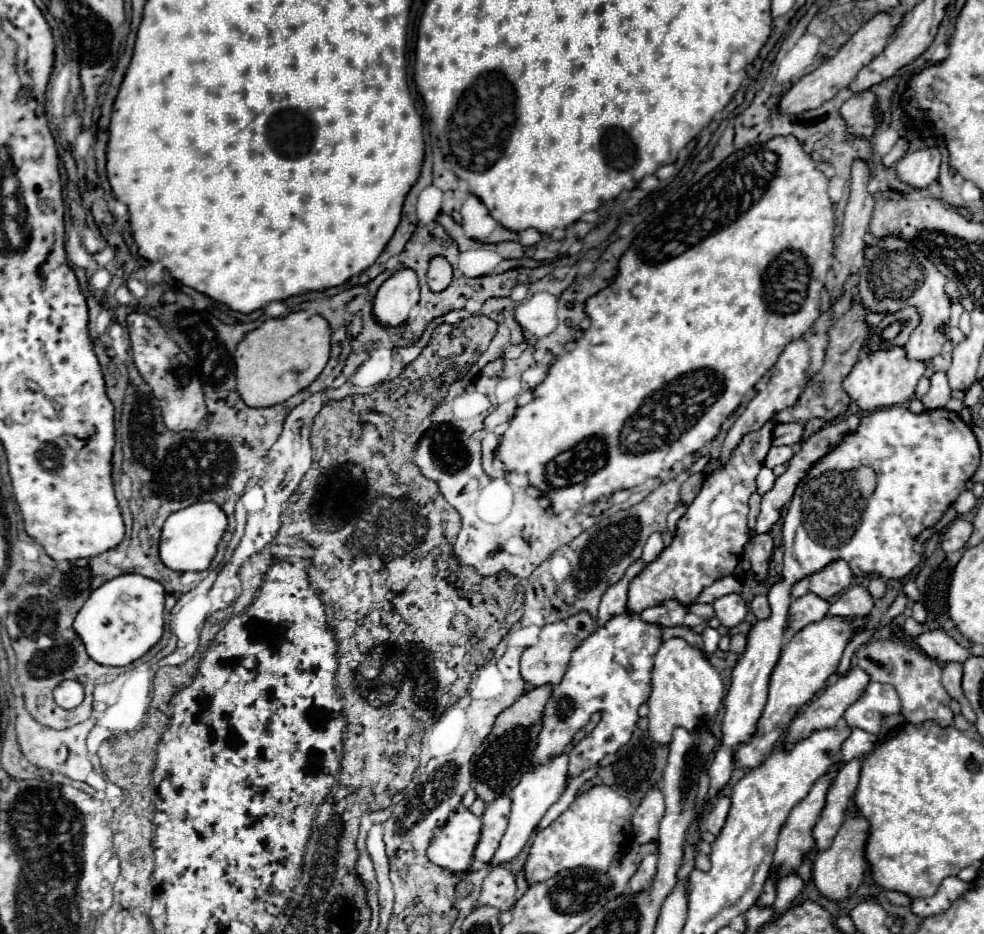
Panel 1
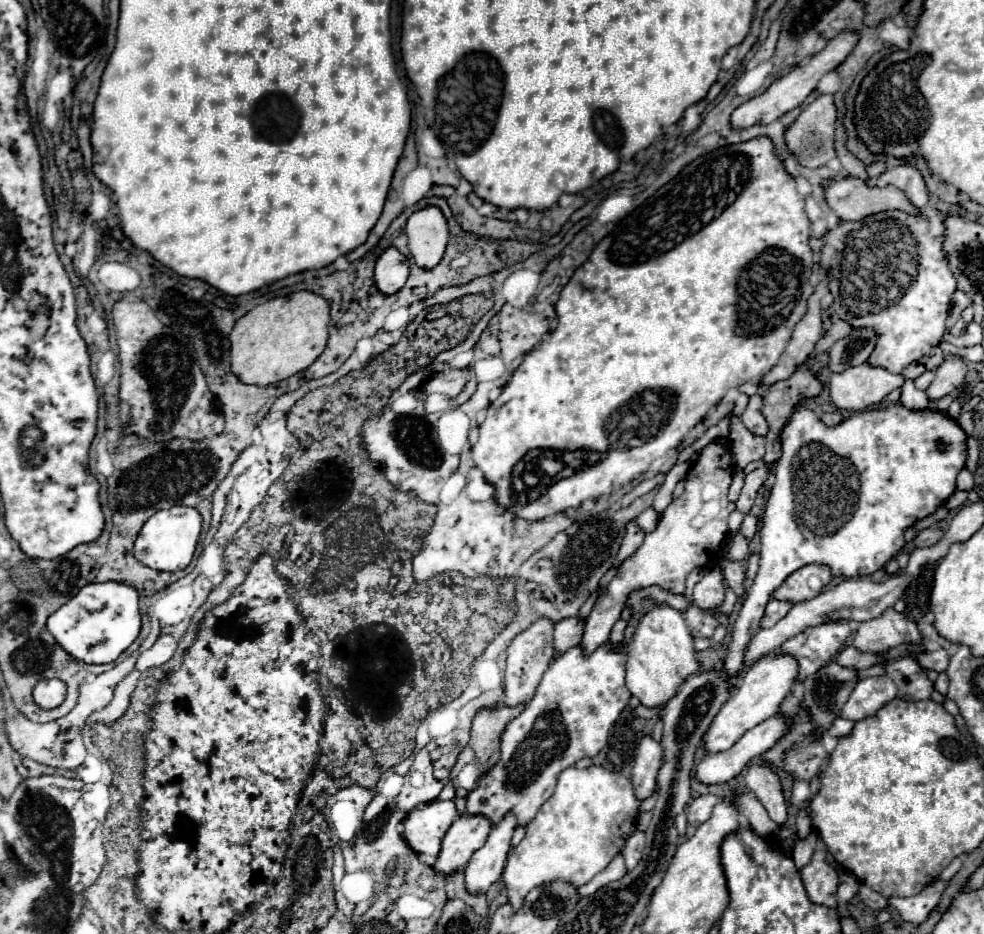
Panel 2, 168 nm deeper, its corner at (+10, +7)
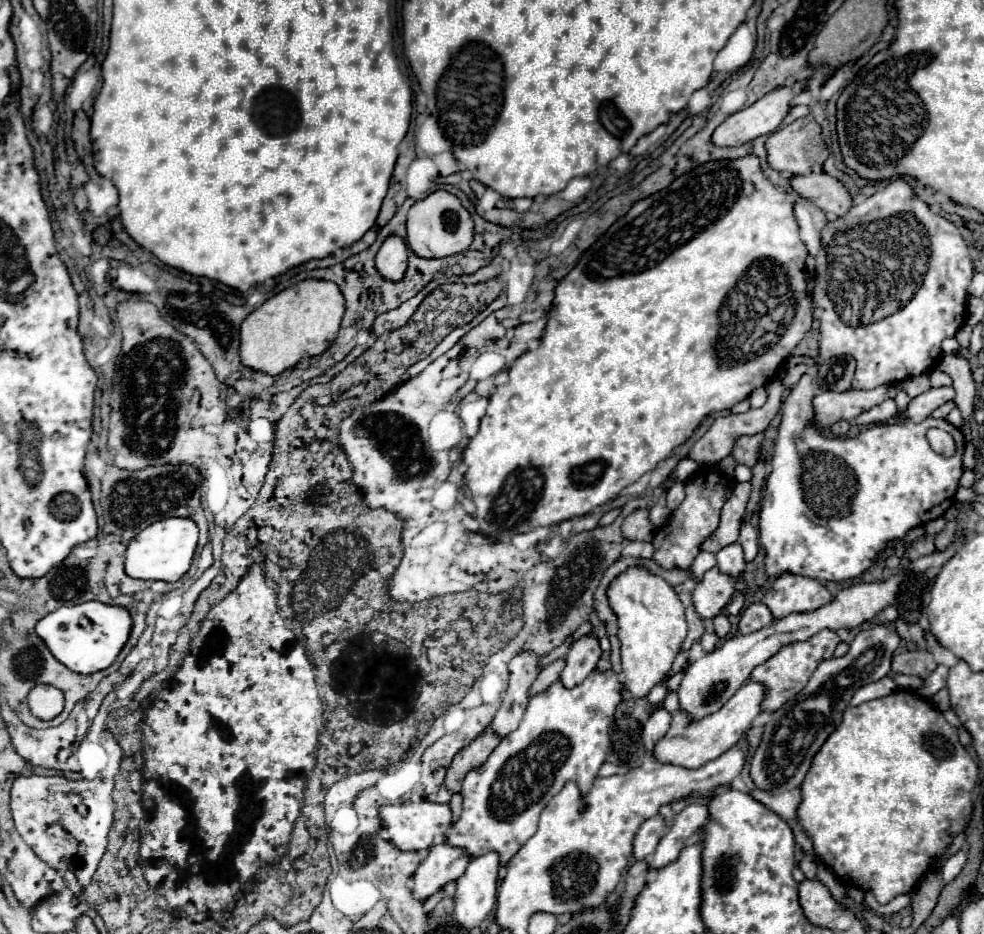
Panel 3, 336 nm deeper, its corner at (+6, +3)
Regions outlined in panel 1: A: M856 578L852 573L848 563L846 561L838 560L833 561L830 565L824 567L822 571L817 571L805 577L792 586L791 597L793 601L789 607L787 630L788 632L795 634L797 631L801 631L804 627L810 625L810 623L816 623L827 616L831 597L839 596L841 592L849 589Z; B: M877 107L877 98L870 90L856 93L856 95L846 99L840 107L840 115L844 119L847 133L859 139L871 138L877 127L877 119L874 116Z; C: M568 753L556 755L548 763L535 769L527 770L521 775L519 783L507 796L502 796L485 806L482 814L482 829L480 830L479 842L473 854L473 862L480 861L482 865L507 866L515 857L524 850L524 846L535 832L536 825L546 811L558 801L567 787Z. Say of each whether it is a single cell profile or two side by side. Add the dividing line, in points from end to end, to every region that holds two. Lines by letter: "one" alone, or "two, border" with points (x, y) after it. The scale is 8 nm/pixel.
A: two, border (793, 598), (811, 592), (827, 600)
B: one
C: two, border (507, 796), (510, 802), (508, 821), (499, 844), (493, 853), (492, 862)

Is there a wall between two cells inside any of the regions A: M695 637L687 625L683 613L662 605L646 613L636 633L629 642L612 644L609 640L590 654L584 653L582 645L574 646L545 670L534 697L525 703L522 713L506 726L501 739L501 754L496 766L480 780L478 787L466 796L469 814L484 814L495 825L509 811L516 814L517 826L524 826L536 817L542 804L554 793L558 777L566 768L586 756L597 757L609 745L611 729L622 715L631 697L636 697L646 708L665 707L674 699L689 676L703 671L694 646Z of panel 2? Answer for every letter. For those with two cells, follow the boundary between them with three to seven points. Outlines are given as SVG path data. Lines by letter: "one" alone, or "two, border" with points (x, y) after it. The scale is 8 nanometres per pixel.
A: two, border (627, 642), (624, 646), (626, 649), (624, 682), (631, 696)

